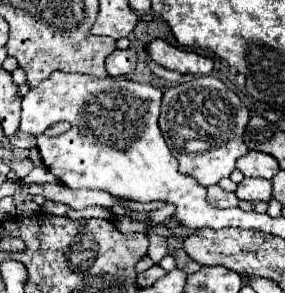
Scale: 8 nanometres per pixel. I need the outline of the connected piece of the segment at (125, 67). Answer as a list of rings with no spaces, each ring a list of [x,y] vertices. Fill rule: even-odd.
[[[116,49],[108,55],[106,59],[106,67],[108,67],[108,75],[110,77],[118,77],[118,75],[128,75],[134,67],[136,67],[136,51],[132,49]]]

